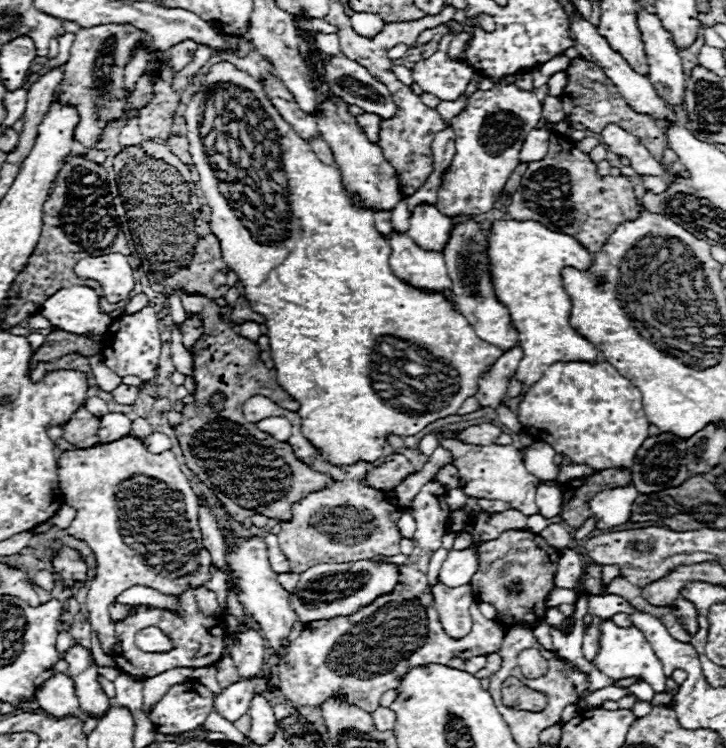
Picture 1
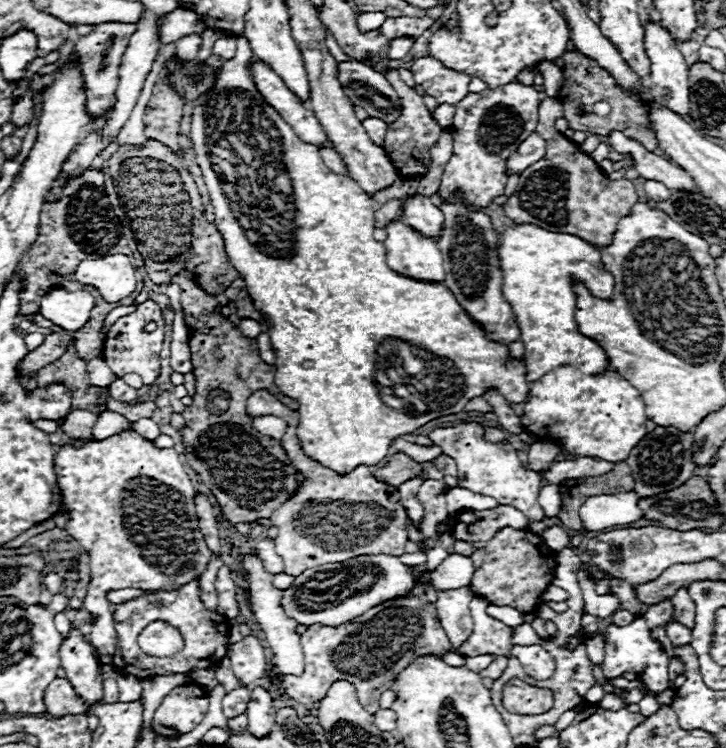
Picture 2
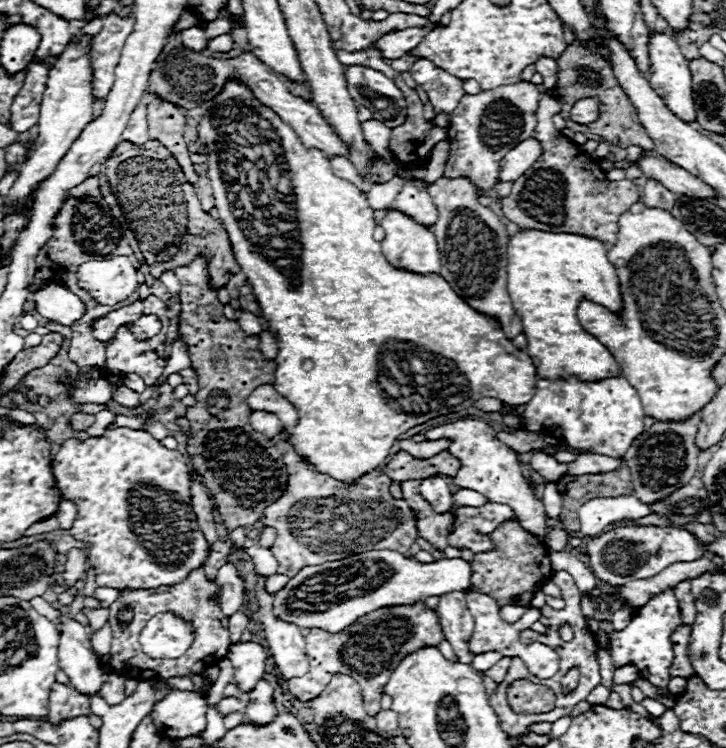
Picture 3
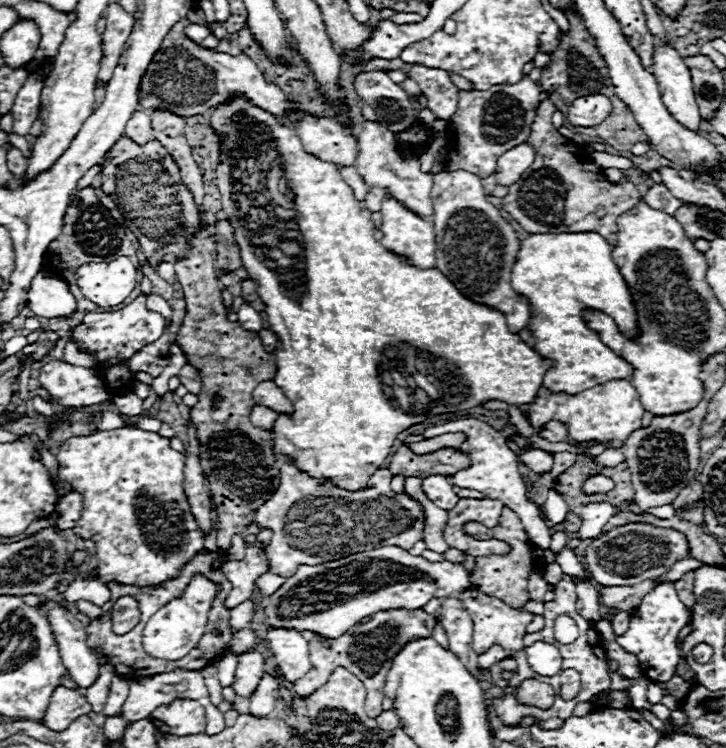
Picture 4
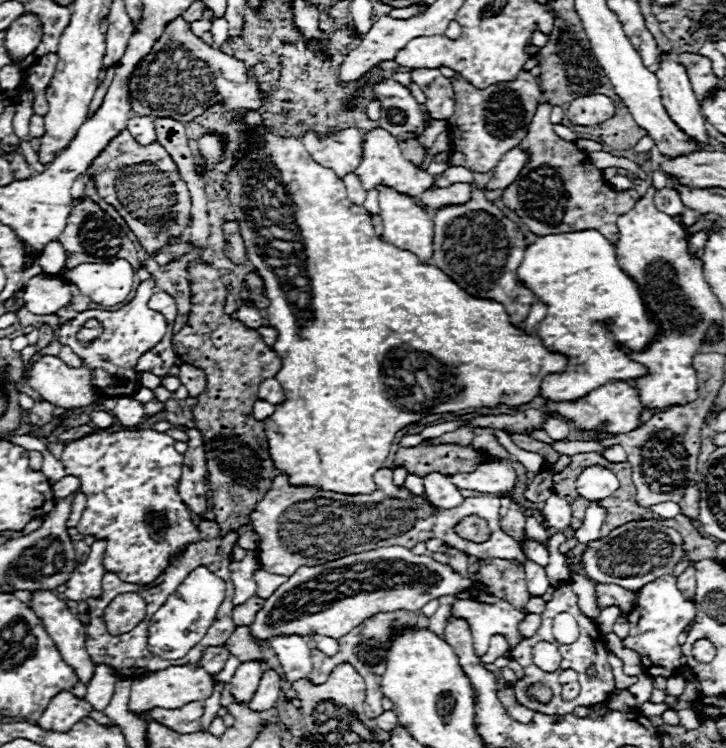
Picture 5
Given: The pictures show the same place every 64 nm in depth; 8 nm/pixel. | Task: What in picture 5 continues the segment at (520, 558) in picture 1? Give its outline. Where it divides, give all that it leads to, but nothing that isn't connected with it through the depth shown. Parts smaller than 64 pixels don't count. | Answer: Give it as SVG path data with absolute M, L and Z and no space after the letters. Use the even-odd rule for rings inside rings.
M502 498L502 502L500 502L500 528L508 536L512 536L514 540L522 542L524 540L524 522L526 522L526 518L518 510L518 506L514 502L510 502L508 498ZM484 558L480 560L478 572L472 576L474 582L486 586L486 592L510 602L514 608L524 610L530 592L526 588L524 564L518 560Z

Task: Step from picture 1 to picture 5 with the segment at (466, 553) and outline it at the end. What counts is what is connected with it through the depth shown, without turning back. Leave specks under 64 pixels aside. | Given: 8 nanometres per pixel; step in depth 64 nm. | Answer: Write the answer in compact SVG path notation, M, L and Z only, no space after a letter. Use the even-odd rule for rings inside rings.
M384 546L354 556L344 556L336 562L298 568L288 582L266 598L254 624L250 626L250 632L260 640L268 640L278 634L322 634L338 640L362 624L362 620L378 612L416 612L434 598L456 596L468 588L472 588L472 580L456 572L452 566L440 564L426 554L418 556L402 546Z

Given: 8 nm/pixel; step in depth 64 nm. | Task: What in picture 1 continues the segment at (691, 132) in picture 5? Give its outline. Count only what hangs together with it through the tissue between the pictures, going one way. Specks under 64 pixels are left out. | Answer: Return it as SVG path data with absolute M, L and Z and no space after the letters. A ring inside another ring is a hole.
M642 4L640 12L636 14L638 18L638 28L640 28L640 34L642 34L642 44L644 44L644 50L646 50L646 56L648 56L648 80L654 84L656 90L660 90L662 94L662 100L666 100L666 104L674 106L674 104L680 104L682 98L684 98L684 72L682 72L682 60L678 56L678 48L670 36L670 32L662 26L660 18L652 12L648 12L648 8Z

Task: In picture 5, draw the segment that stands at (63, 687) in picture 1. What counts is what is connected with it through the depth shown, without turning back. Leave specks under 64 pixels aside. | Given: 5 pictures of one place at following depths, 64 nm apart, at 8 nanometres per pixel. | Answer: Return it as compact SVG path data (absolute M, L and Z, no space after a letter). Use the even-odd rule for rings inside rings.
M60 692L58 696L54 696L54 700L50 700L38 724L44 730L64 732L64 730L70 730L78 720L90 716L90 712L92 712L92 706L86 700L74 696L72 692Z

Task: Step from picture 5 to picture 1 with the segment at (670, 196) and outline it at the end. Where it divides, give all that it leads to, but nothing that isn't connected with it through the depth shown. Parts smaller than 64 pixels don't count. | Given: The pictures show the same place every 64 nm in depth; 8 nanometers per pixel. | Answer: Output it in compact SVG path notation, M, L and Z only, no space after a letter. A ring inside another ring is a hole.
M640 176L642 178L642 184L644 184L644 188L648 188L648 190L652 190L652 192L664 192L668 186L666 186L666 182L664 182L664 178L660 178L660 176Z

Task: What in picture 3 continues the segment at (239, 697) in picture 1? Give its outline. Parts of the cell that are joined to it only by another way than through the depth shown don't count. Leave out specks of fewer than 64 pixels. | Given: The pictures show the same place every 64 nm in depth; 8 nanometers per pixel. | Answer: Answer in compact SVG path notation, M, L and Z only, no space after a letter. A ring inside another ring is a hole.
M240 694L240 698L236 698L236 696L228 696L228 698L224 698L222 702L220 702L220 706L218 706L218 710L226 716L226 714L230 714L230 712L240 712L240 710L244 710L244 706L248 704L248 694Z

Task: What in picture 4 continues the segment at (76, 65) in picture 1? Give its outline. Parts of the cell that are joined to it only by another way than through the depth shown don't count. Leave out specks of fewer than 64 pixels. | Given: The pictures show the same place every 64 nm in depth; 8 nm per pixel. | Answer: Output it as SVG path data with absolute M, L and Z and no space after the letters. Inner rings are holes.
M110 4L110 12L106 18L106 30L102 32L102 60L98 72L98 84L108 84L112 78L112 70L120 60L120 52L124 48L126 36L130 36L134 26L134 16L128 14L120 4Z

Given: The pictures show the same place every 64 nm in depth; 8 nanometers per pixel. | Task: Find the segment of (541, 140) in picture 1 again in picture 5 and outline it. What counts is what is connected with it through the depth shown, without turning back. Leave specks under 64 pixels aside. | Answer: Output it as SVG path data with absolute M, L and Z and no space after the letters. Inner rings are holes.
M520 146L506 152L502 156L502 160L498 162L492 180L488 182L488 190L508 188L518 178L518 172L522 172L522 168L528 164L528 160L530 160L530 154Z

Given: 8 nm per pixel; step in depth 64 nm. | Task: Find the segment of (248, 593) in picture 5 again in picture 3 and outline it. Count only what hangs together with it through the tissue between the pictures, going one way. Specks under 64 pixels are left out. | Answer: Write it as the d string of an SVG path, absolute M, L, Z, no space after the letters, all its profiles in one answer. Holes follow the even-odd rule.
M252 546L252 548L248 548L248 554L252 556L256 574L266 574L266 576L270 576L270 574L276 572L276 568L278 568L278 560L276 560L274 554L270 552L270 548ZM226 564L218 572L218 582L216 582L222 592L220 592L220 608L226 616L232 616L240 610L244 602L244 580L238 576L238 568L234 564Z

